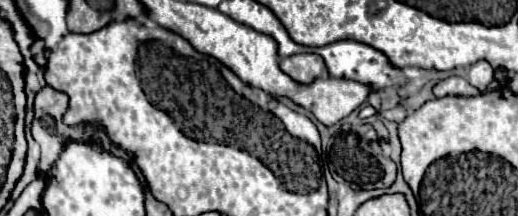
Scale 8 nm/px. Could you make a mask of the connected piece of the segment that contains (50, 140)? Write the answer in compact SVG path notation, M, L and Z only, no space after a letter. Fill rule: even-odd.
M44 87L34 101L34 123L32 123L32 135L42 147L42 157L38 171L48 173L54 161L60 157L64 145L68 141L82 139L82 129L68 127L62 123L64 111L68 109L68 95L60 93L52 87Z

